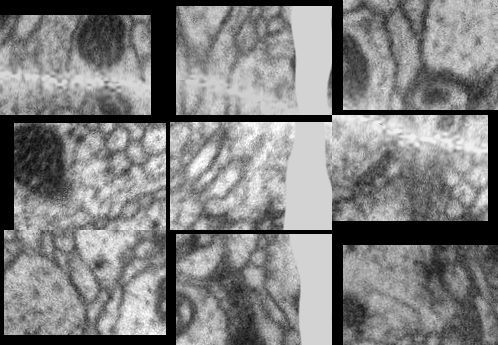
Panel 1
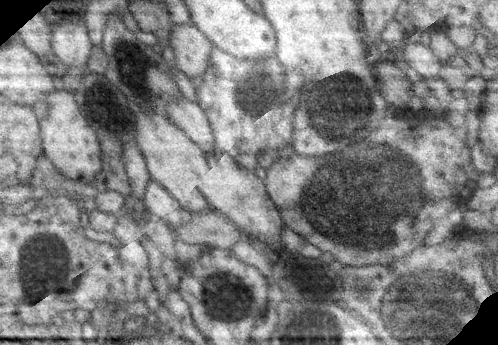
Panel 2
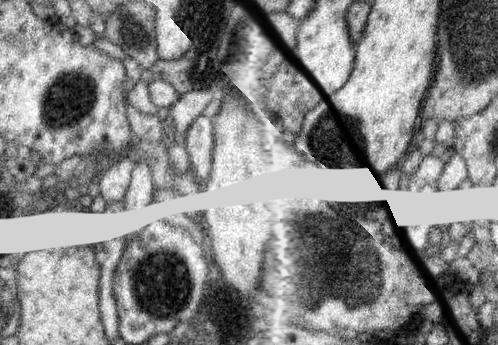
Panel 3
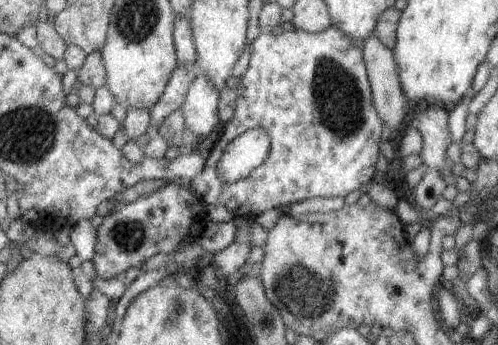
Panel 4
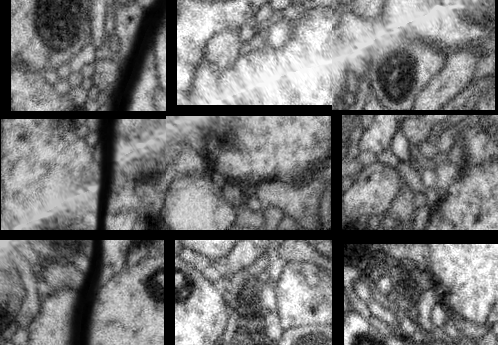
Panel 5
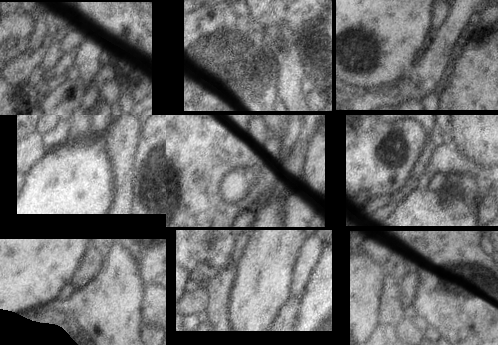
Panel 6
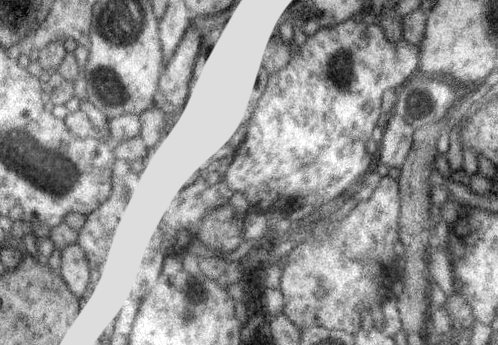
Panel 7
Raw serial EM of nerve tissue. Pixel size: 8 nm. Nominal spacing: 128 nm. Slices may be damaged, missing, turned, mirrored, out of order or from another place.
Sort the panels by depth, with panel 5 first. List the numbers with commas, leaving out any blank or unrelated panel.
5, 7, 1, 4, 6, 2, 3

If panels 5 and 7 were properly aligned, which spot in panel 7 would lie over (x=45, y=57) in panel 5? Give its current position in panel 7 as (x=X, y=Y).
(x=2, y=46)

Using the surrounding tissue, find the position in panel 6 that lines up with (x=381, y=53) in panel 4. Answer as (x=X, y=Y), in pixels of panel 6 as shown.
(x=95, y=253)

